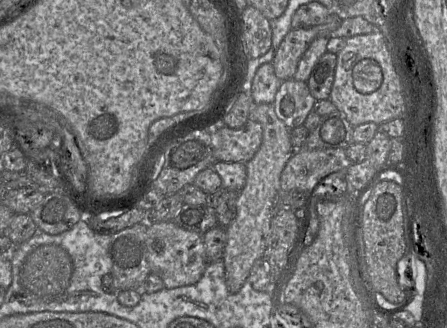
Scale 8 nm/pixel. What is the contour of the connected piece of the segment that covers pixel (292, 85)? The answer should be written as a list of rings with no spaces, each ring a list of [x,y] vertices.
[[[288,79],[282,81],[273,102],[277,117],[288,129],[303,125],[315,103],[308,85],[304,81]]]

